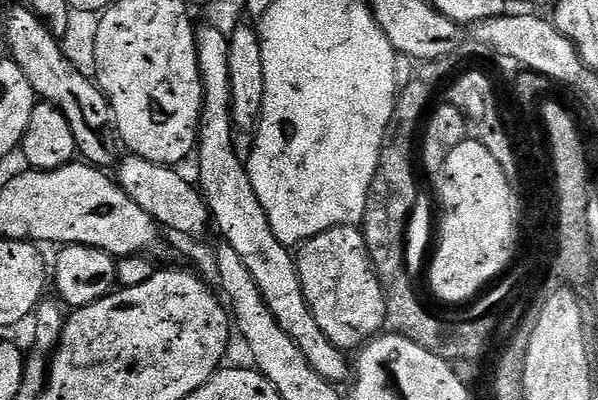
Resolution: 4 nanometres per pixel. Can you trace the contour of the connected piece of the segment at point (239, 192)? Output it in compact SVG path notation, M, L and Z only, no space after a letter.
M212 24L196 28L196 53L200 63L200 77L204 83L204 110L200 114L200 135L194 153L194 161L200 167L199 191L208 203L211 223L224 235L221 236L223 243L229 244L234 254L242 258L242 266L250 270L270 314L274 314L278 326L282 326L282 330L302 350L306 362L314 366L323 380L347 381L350 376L350 360L344 357L347 355L341 349L335 348L328 341L326 334L322 334L322 326L318 326L312 317L306 294L302 290L300 272L296 268L296 256L288 253L291 251L286 245L274 238L266 210L262 210L262 202L258 202L258 194L254 194L254 186L250 186L245 161L236 153L236 144L232 141L234 127L228 44L229 37L222 29L215 28Z

